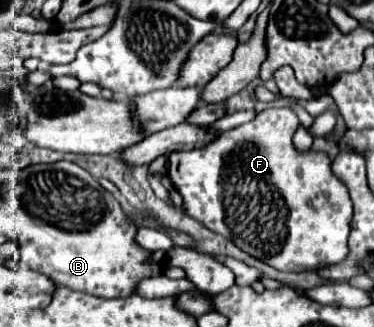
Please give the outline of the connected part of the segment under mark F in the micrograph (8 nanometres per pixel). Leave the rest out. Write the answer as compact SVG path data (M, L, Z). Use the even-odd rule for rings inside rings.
M266 108L254 120L216 136L208 146L172 152L168 176L182 196L184 214L202 222L208 230L230 238L240 250L284 272L310 272L340 264L348 258L348 232L352 202L344 184L332 174L330 160L322 152L296 152L292 136L298 118L290 108Z

